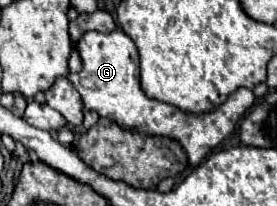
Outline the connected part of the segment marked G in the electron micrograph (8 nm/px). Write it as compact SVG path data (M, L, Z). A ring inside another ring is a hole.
M114 29L112 33L86 31L76 43L78 53L82 57L82 71L70 73L68 81L76 87L82 97L82 103L88 111L96 111L100 117L106 117L118 123L122 129L138 131L146 135L162 135L178 141L184 153L188 155L188 163L198 167L202 159L226 137L234 131L238 119L252 107L254 93L250 89L234 91L226 103L222 103L216 111L190 115L182 113L178 107L146 97L140 87L140 55L134 41L122 31Z

